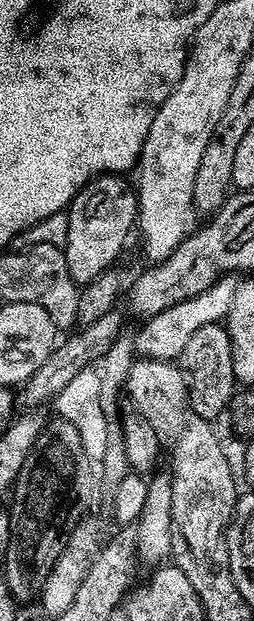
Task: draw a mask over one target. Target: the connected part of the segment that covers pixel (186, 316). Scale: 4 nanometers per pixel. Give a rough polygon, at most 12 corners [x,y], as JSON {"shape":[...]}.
{"shape":[[237,280],[150,317],[134,333],[136,353],[178,361],[201,326],[233,306]]}

